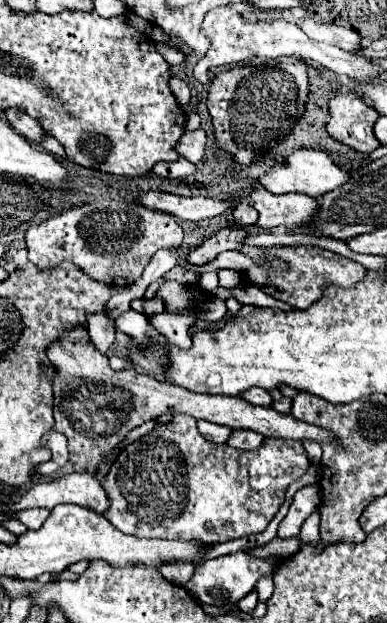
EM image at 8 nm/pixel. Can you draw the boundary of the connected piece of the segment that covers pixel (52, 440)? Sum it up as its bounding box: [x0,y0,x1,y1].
[43,430,69,466]

